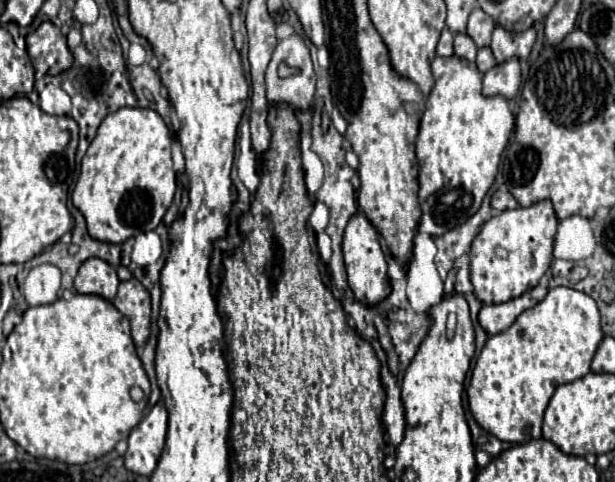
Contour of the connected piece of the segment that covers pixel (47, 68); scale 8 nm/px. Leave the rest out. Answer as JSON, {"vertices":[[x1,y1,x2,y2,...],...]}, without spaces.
{"vertices":[[43,22,33,34,27,36,27,52,39,76,57,76,73,64,67,38,53,22]]}

